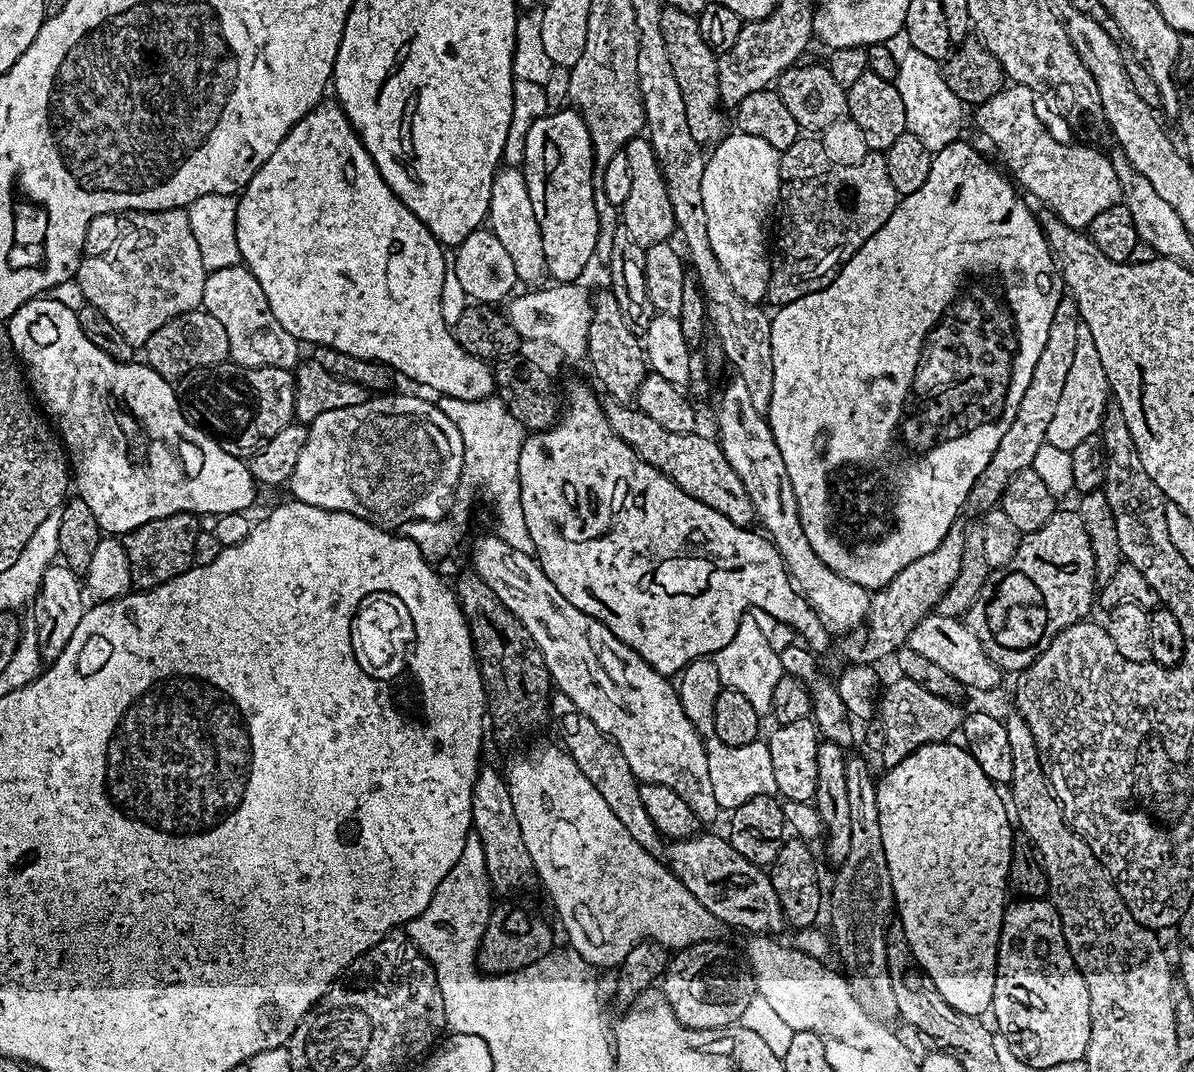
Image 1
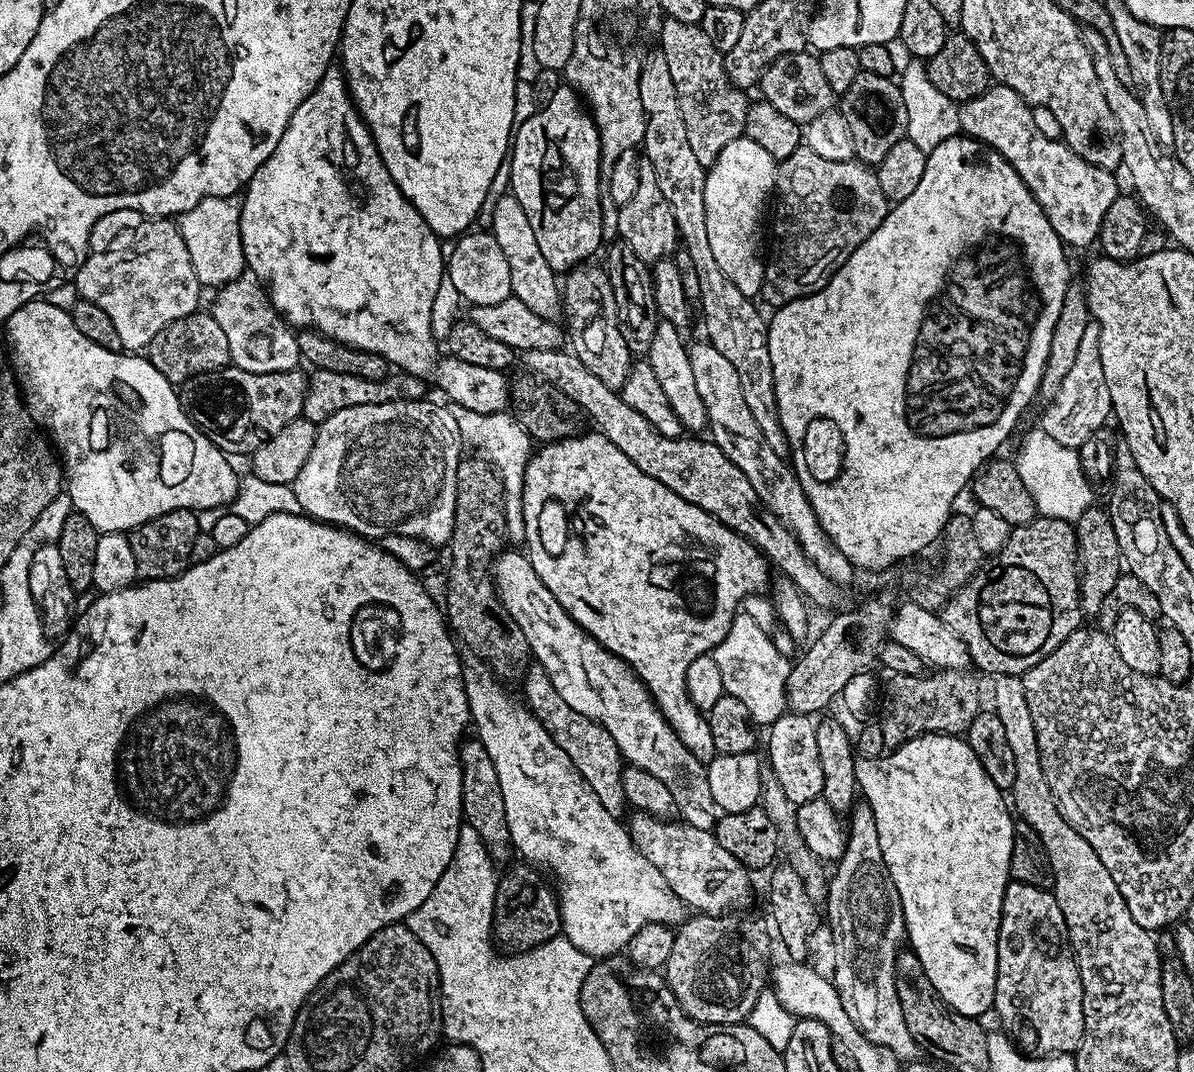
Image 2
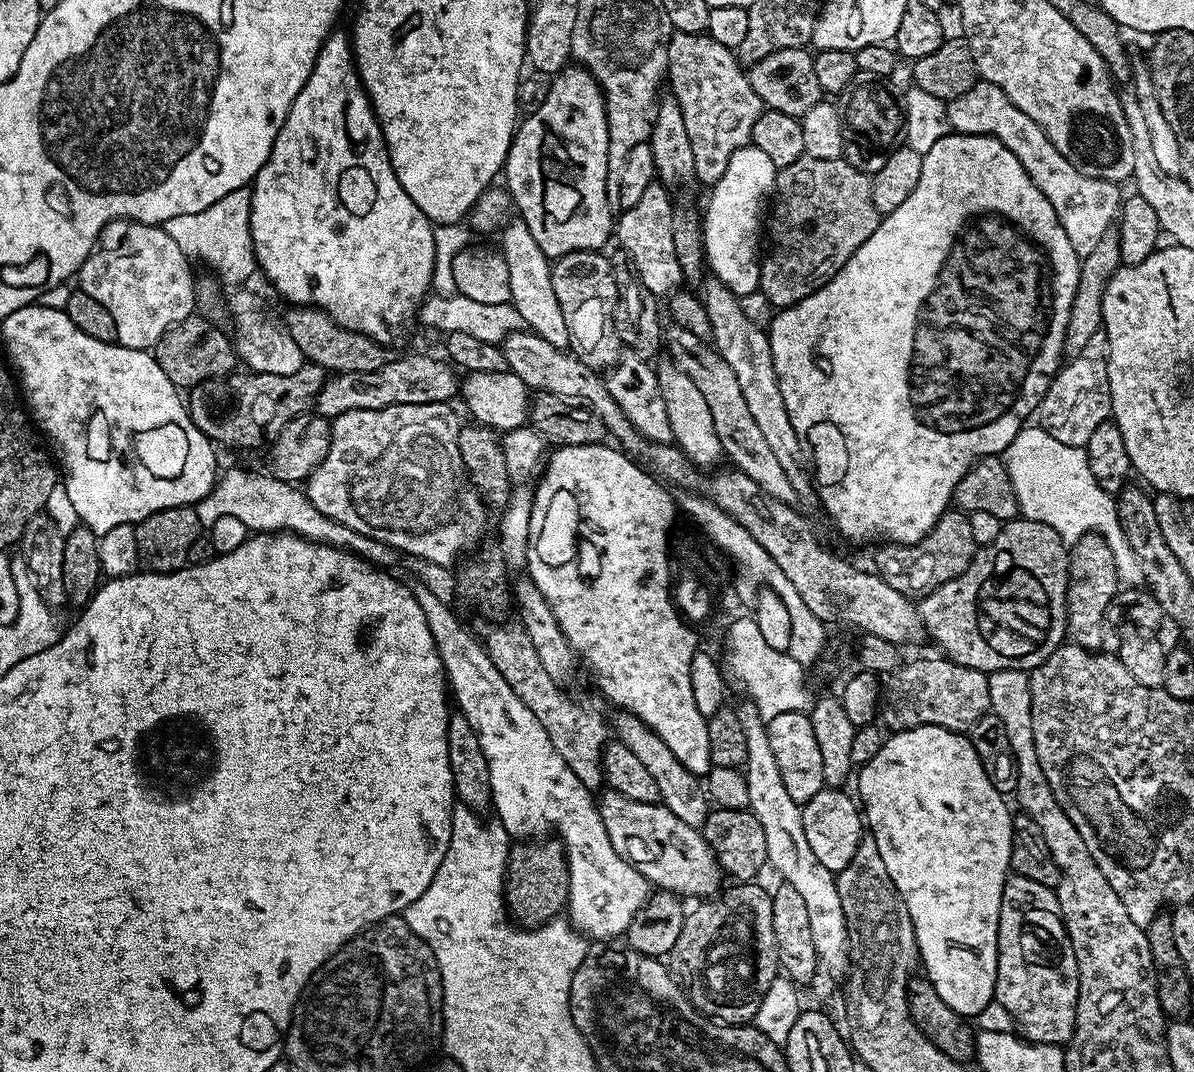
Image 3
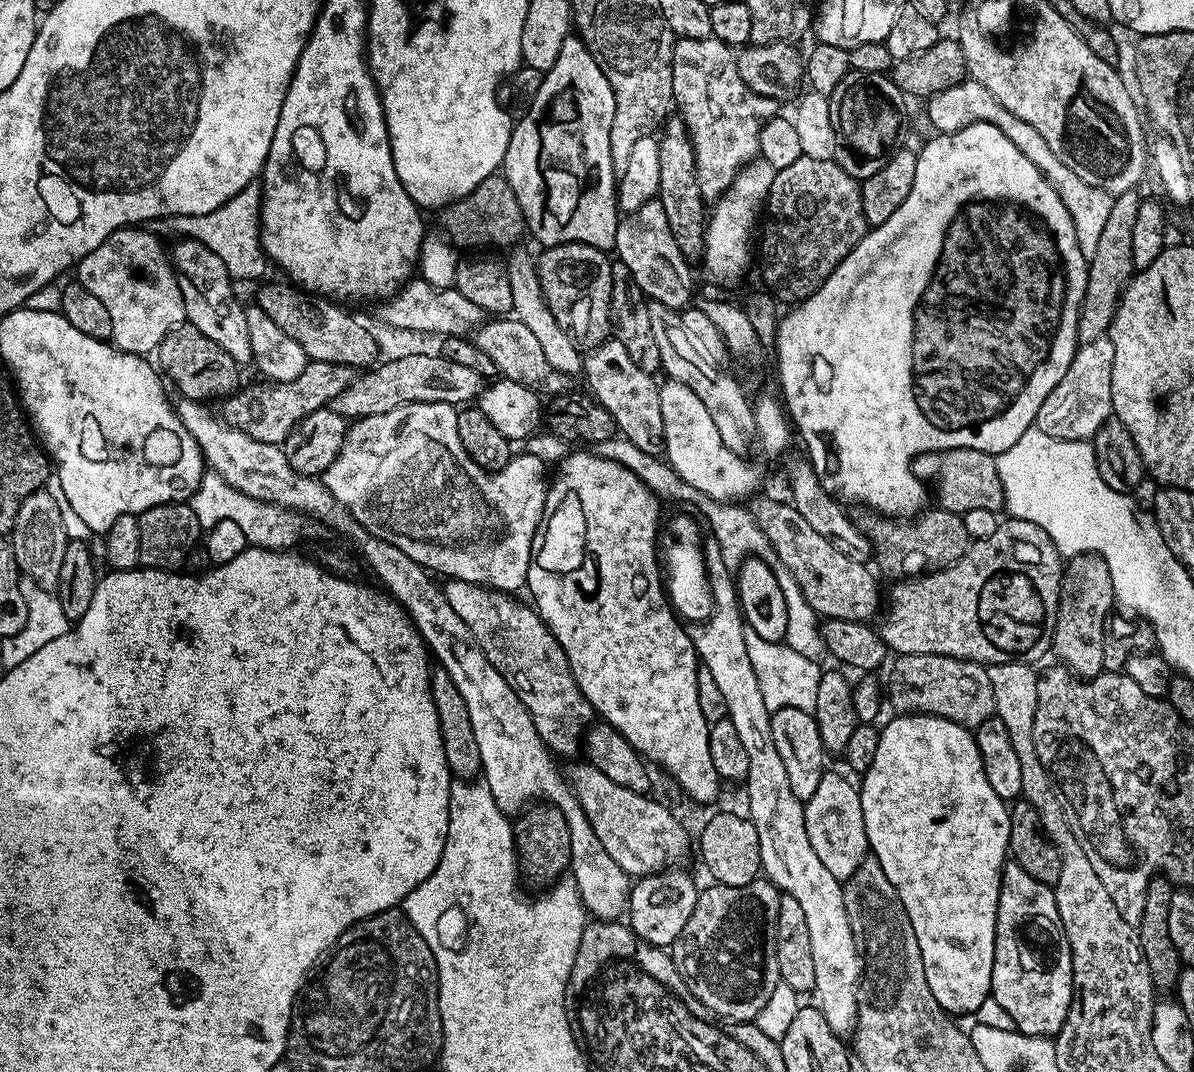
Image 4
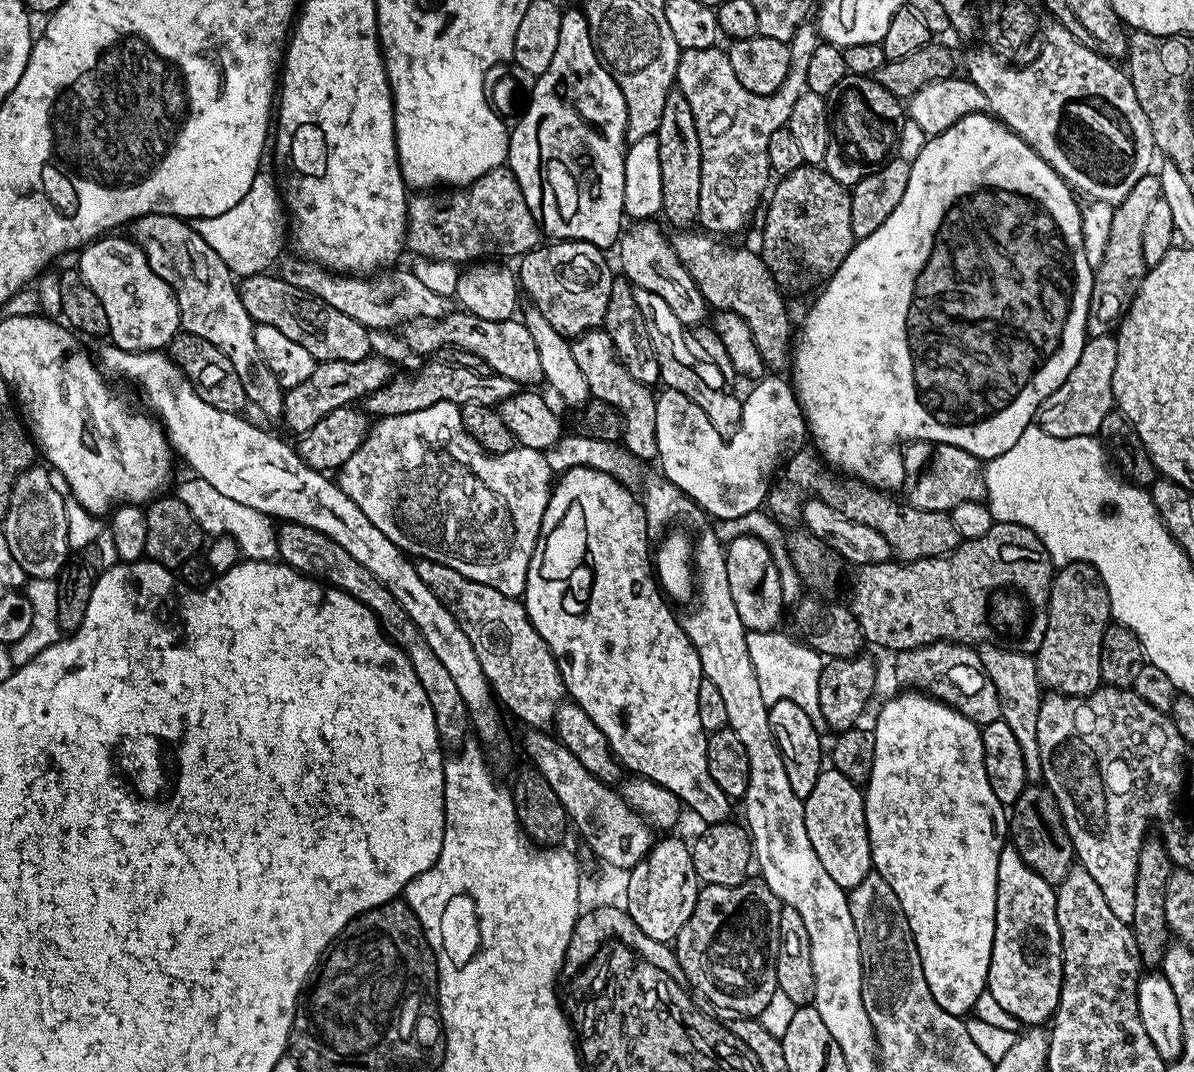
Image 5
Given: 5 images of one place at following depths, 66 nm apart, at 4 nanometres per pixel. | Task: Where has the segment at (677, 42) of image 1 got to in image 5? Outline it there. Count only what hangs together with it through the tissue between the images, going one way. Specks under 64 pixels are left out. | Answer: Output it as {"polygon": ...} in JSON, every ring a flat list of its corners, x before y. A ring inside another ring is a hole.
{"polygon":[[806,22,802,26,798,26,798,30,792,35,790,47,790,70,786,74,786,82,782,82,782,86,774,94,769,96,759,96,750,90,746,90,746,86,742,86,742,82,738,82,738,78,734,78,734,70,730,66,730,58,727,51,723,47,713,46,706,50,683,50,680,53,680,61,678,62,678,70,676,71,675,87,679,88,682,94,686,94,686,102,690,102,690,110,694,110,694,126,698,126,698,142,702,146,702,198,698,198,698,224,705,233,720,234,716,232,740,232,744,228,744,223,752,216,752,211,761,204,765,199,766,193,770,188,770,180,768,184,768,176,772,172,770,166,770,158,768,151,770,150,770,134,774,134,774,130,785,127,790,118,790,110,794,110,794,102,798,102,798,98,804,92,808,91,808,83,806,82,806,69,810,67,810,57,814,55,814,50,821,44,822,37,818,31,817,25,812,22]]}

